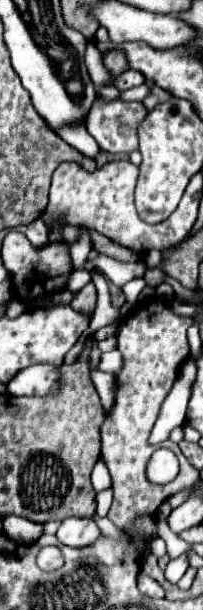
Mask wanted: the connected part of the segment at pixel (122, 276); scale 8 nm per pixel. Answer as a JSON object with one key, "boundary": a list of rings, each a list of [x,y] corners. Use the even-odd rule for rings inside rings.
{"boundary":[[[97,256],[93,260],[87,260],[85,268],[91,270],[91,268],[99,268],[101,274],[105,278],[109,278],[117,288],[123,288],[123,284],[127,284],[129,280],[133,278],[141,278],[147,270],[145,262],[139,260],[139,262],[131,262],[131,264],[123,264],[123,262],[117,262],[117,260],[109,260],[107,256]]]}

